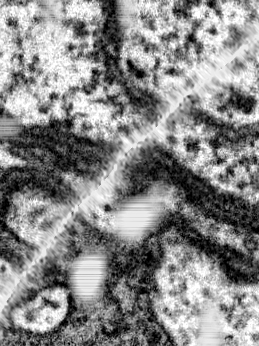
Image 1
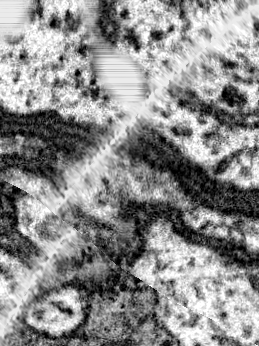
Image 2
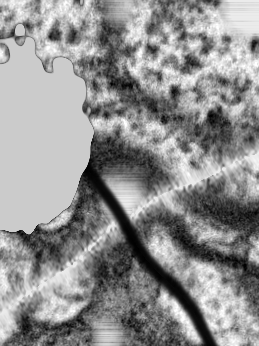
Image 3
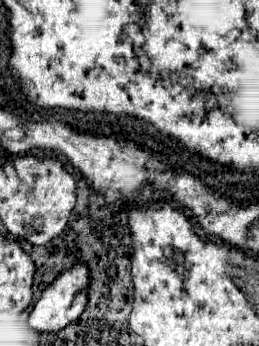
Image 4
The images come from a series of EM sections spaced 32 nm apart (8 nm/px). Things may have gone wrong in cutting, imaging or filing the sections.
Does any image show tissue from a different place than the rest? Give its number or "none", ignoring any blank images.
none

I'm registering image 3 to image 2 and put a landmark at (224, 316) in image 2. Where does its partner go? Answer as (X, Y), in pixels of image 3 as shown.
(223, 332)

